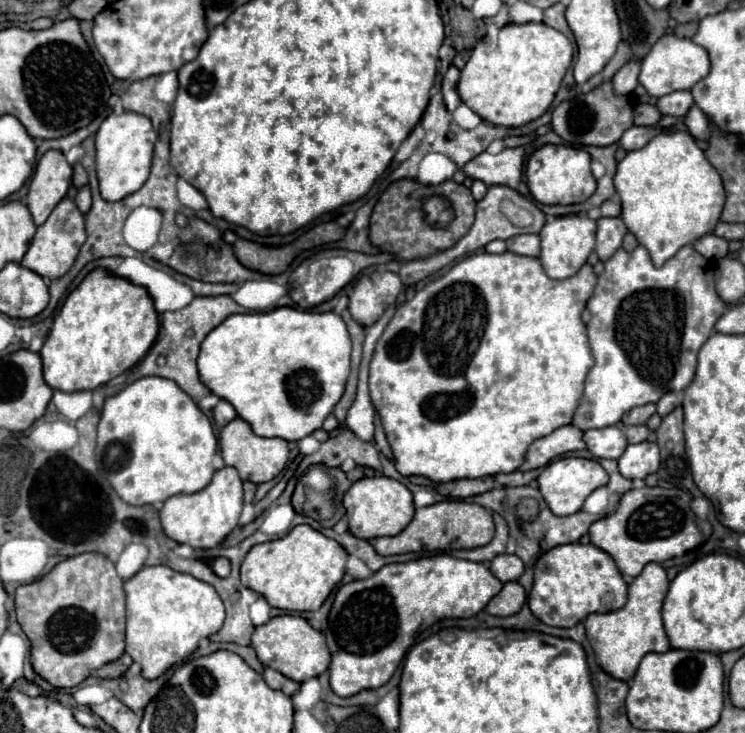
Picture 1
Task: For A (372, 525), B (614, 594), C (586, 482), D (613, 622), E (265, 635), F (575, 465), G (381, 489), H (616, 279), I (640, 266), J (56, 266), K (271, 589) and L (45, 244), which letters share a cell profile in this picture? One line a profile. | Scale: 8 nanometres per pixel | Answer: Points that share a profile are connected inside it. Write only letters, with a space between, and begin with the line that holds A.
A G
B
C F
D
E
H I
J L
K

